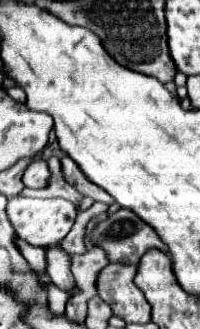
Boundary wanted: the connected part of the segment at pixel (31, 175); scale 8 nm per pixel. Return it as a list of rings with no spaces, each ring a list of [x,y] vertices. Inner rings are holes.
[[[42,159],[32,161],[32,163],[26,167],[24,177],[22,177],[24,185],[26,185],[26,187],[34,187],[34,189],[44,187],[44,185],[48,183],[48,179],[50,179],[50,171],[48,171],[48,167],[46,167],[46,161],[42,161]]]

